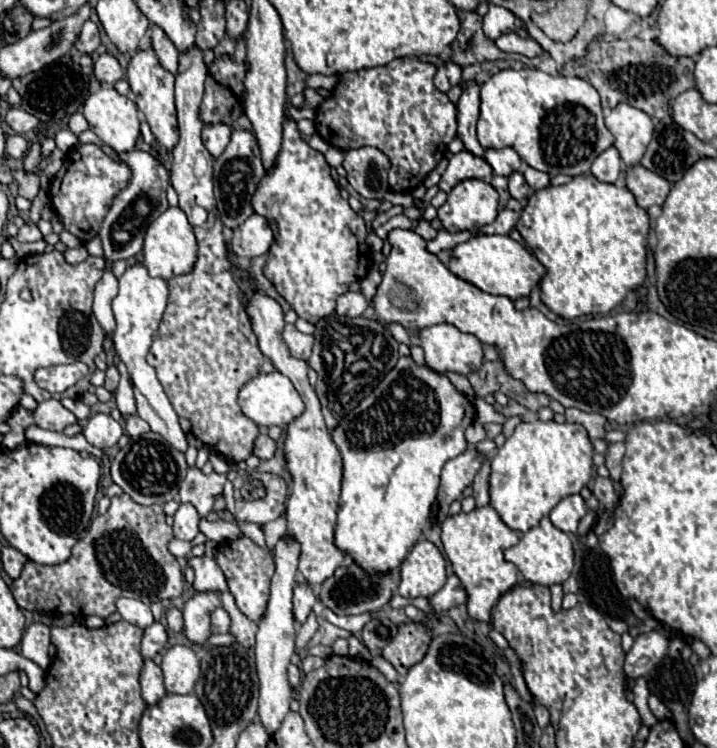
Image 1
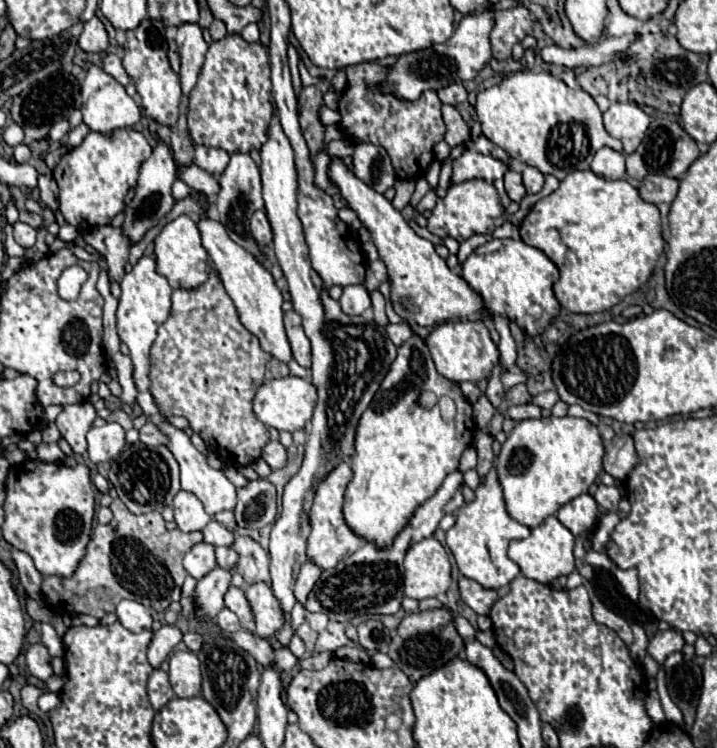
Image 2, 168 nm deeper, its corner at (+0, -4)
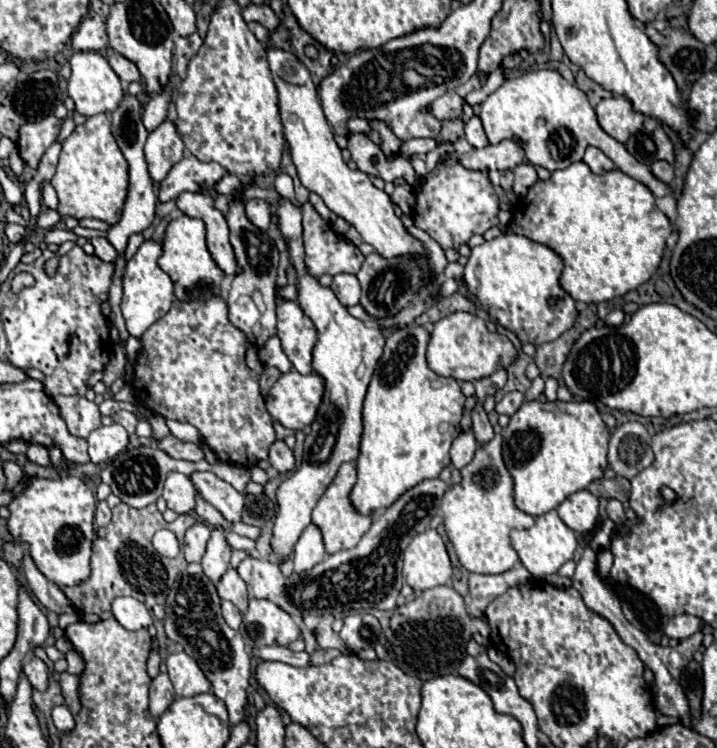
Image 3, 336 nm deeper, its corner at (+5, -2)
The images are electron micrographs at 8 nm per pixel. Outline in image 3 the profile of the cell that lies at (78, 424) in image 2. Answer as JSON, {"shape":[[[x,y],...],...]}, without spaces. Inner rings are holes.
{"shape":[[[56,396],[54,402],[72,436],[86,438],[94,428],[100,426],[98,406],[84,396]]]}

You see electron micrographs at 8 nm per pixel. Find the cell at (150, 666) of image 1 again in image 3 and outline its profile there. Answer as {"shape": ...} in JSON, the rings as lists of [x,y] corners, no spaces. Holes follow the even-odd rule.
{"shape":[[[158,674],[150,684],[150,714],[158,718],[174,700],[174,688],[168,674]]]}

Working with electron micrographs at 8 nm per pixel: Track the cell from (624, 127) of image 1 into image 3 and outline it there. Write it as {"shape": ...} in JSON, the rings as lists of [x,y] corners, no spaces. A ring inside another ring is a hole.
{"shape":[[[606,98],[596,106],[598,122],[606,134],[618,142],[626,142],[634,132],[642,128],[644,114],[636,112],[626,98]]]}

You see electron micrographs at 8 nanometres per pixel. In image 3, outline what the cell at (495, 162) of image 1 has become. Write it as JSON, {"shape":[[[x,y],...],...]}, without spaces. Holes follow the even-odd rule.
{"shape":[[[472,116],[470,122],[466,124],[464,128],[464,134],[466,134],[466,140],[474,146],[474,148],[482,148],[482,146],[488,146],[488,138],[482,130],[482,124],[480,124],[480,118],[478,116]]]}

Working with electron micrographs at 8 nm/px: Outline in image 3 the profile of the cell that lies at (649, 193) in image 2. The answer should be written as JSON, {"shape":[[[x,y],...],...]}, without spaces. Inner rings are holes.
{"shape":[[[658,160],[656,164],[652,164],[650,170],[652,170],[652,174],[654,174],[658,180],[662,180],[664,184],[670,184],[672,178],[674,178],[674,168],[672,168],[670,164],[664,164],[662,160]]]}

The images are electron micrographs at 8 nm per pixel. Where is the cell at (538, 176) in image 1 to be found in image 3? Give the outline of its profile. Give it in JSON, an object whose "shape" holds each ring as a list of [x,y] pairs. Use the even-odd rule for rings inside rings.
{"shape":[[[524,162],[514,168],[514,192],[518,196],[526,196],[528,190],[538,182],[538,174],[532,164]]]}

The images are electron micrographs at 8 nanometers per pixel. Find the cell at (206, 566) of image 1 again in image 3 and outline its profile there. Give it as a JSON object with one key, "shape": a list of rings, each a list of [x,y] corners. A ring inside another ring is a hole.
{"shape":[[[204,522],[194,524],[186,532],[186,546],[182,548],[186,562],[200,562],[206,552],[208,540],[210,540],[210,528]]]}

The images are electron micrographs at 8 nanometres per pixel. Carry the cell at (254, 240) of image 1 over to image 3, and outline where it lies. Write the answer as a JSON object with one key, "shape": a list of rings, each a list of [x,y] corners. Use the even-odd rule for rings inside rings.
{"shape":[[[248,200],[246,202],[246,216],[256,228],[266,230],[268,224],[270,224],[270,206],[268,206],[268,202],[264,202],[264,200]]]}

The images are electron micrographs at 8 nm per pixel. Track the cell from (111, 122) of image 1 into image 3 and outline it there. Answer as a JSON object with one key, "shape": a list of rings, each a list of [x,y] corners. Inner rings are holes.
{"shape":[[[76,52],[70,60],[72,64],[72,76],[68,84],[68,94],[76,104],[76,110],[82,116],[94,116],[94,114],[112,114],[124,100],[124,88],[116,72],[110,68],[106,58],[98,52]]]}

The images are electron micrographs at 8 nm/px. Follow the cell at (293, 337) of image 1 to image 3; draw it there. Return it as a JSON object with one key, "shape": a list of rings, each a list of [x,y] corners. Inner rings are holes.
{"shape":[[[296,302],[278,304],[276,316],[278,316],[278,338],[282,340],[284,354],[288,356],[288,360],[300,374],[310,374],[312,372],[312,348],[316,342],[316,330],[312,328],[312,322],[300,312],[300,306]]]}

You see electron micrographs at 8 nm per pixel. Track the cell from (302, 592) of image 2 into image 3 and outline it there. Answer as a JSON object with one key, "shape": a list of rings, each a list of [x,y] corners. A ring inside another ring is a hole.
{"shape":[[[310,524],[302,532],[302,536],[294,548],[294,572],[304,574],[306,570],[314,568],[324,556],[326,556],[326,552],[324,552],[320,530],[314,524]]]}

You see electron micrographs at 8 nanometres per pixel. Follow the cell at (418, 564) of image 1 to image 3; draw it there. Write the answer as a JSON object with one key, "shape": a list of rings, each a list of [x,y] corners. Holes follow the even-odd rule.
{"shape":[[[436,530],[416,534],[404,550],[404,578],[414,592],[448,584],[452,564]]]}

